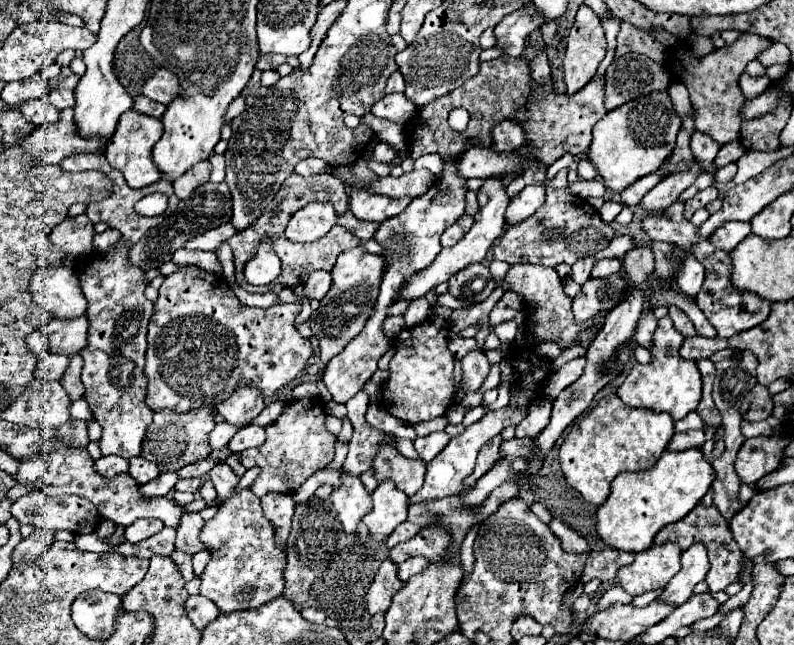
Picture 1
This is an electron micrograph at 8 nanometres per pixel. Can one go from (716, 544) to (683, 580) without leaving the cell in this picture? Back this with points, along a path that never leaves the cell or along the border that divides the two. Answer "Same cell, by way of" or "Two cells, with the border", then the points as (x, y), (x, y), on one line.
Two cells, with the border (682, 551), (687, 550), (687, 548), (690, 548), (697, 542), (702, 542), (707, 547), (710, 570), (707, 572), (705, 580)

